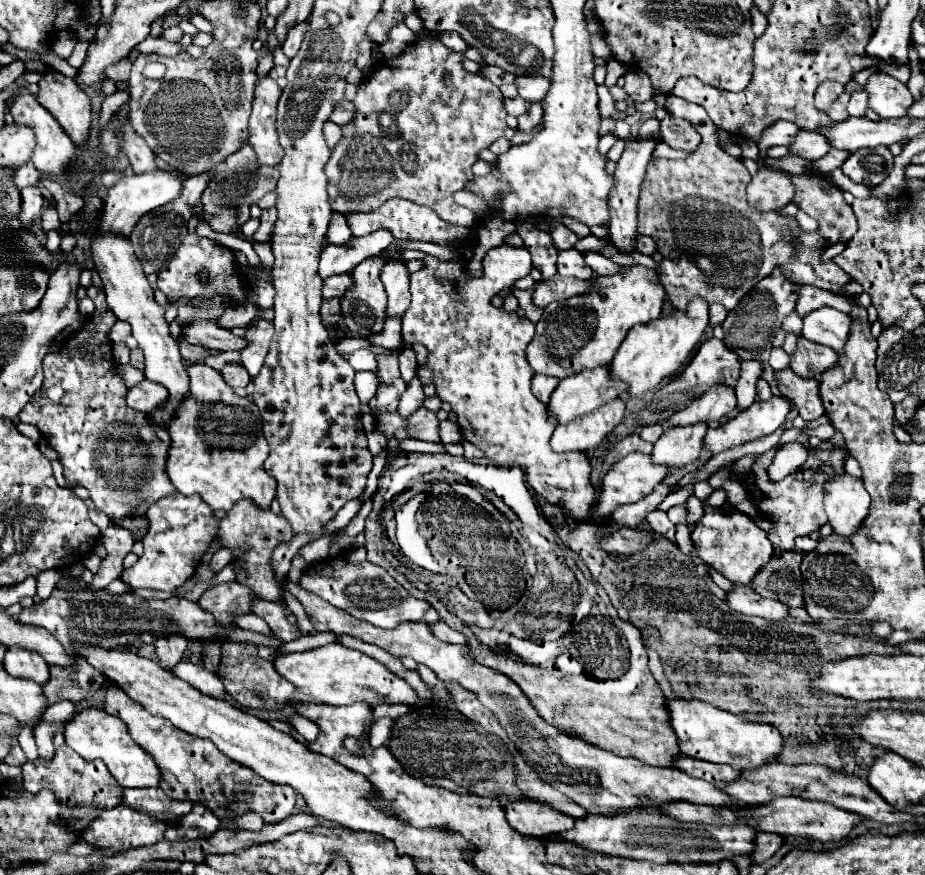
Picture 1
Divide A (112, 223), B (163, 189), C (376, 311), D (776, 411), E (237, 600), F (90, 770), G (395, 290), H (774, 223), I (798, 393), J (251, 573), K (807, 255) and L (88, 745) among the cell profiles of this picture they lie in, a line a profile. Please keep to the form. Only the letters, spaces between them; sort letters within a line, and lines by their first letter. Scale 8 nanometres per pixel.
A B
C
D
E
F
G
H K
I
J
L

